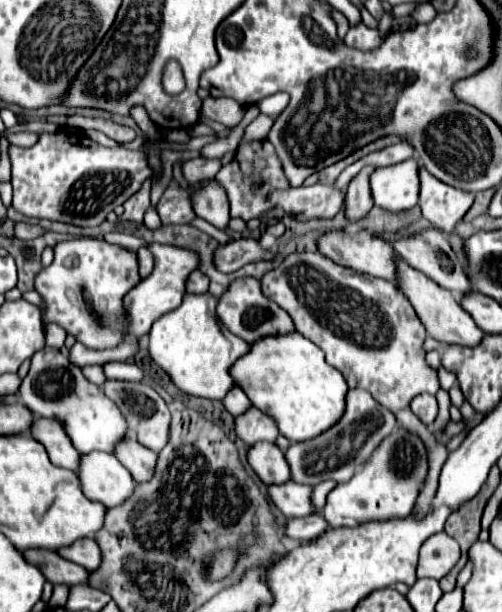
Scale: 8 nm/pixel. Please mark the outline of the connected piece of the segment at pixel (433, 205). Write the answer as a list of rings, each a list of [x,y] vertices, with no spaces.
[[[424,167],[420,169],[420,185],[422,185],[422,189],[420,189],[420,209],[422,209],[424,219],[428,219],[434,227],[438,227],[440,231],[444,231],[448,235],[452,249],[462,259],[464,239],[458,237],[454,233],[454,229],[456,229],[456,223],[472,207],[474,195],[438,181]]]

